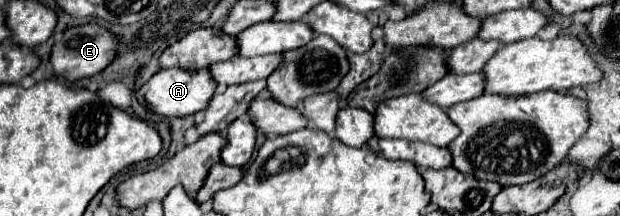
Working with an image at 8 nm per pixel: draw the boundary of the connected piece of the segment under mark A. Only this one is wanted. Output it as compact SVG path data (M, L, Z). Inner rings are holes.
M163 69L157 71L139 91L137 101L147 107L149 111L163 115L163 117L185 117L197 111L203 111L209 99L215 93L217 83L211 79L207 69L201 71L183 71L183 69Z

